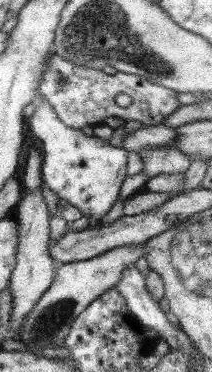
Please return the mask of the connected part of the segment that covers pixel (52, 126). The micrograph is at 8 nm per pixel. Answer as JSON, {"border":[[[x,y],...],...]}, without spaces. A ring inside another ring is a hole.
{"border":[[[35,88],[35,112],[29,116],[29,129],[41,141],[40,180],[41,185],[53,191],[58,199],[65,200],[88,218],[86,230],[100,227],[103,218],[116,202],[121,183],[125,179],[126,151],[114,147],[107,139],[84,135],[81,130],[74,130],[61,123],[51,106],[41,98]]]}

